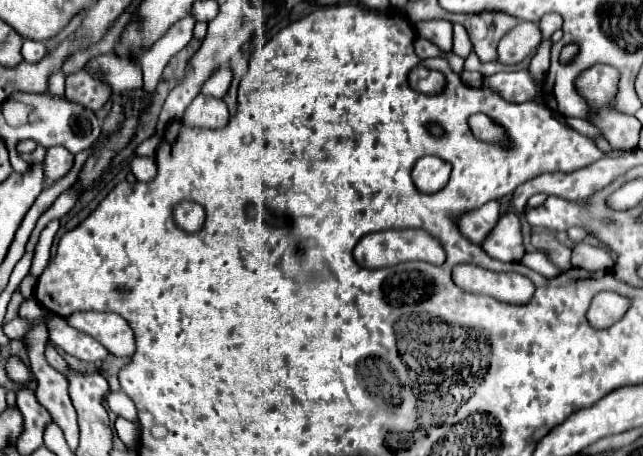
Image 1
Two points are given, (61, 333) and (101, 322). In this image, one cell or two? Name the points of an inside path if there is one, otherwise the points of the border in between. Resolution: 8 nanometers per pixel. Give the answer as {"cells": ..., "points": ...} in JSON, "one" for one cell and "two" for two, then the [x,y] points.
{"cells":"two","points":[[64,319],[67,325],[99,341],[103,347],[109,350],[110,354]]}

